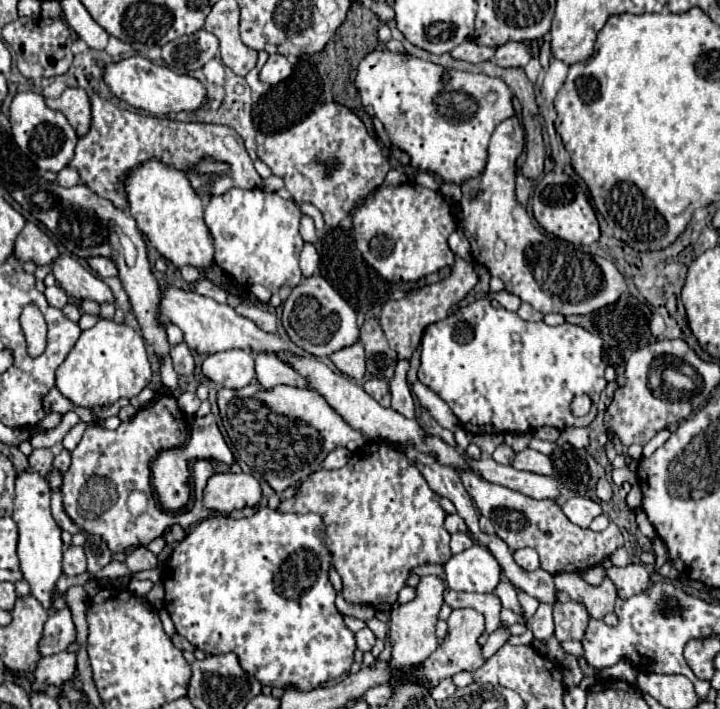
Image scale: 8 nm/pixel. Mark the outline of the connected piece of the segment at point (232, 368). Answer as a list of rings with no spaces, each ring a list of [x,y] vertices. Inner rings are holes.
[[[227,350],[207,356],[203,374],[223,388],[245,388],[255,378],[255,362],[247,350]]]

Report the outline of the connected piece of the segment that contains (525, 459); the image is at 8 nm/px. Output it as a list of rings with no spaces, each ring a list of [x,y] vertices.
[[[525,448],[523,452],[517,452],[511,466],[517,468],[517,470],[529,470],[529,472],[535,472],[535,474],[545,474],[545,476],[553,472],[549,456],[537,452],[533,448]]]

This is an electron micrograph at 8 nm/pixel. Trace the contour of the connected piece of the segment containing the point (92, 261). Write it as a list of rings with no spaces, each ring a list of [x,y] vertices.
[[[89,258],[87,260],[89,262],[89,266],[95,270],[95,274],[99,276],[99,278],[109,278],[109,276],[117,276],[117,268],[115,268],[115,264],[109,260],[109,258]]]

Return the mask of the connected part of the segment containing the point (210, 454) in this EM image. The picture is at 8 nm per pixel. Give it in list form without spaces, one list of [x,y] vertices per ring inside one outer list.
[[[207,414],[203,418],[195,418],[191,426],[191,450],[193,450],[193,460],[197,458],[207,458],[207,460],[217,460],[225,464],[233,464],[233,454],[229,446],[225,444],[217,422],[213,414]]]

